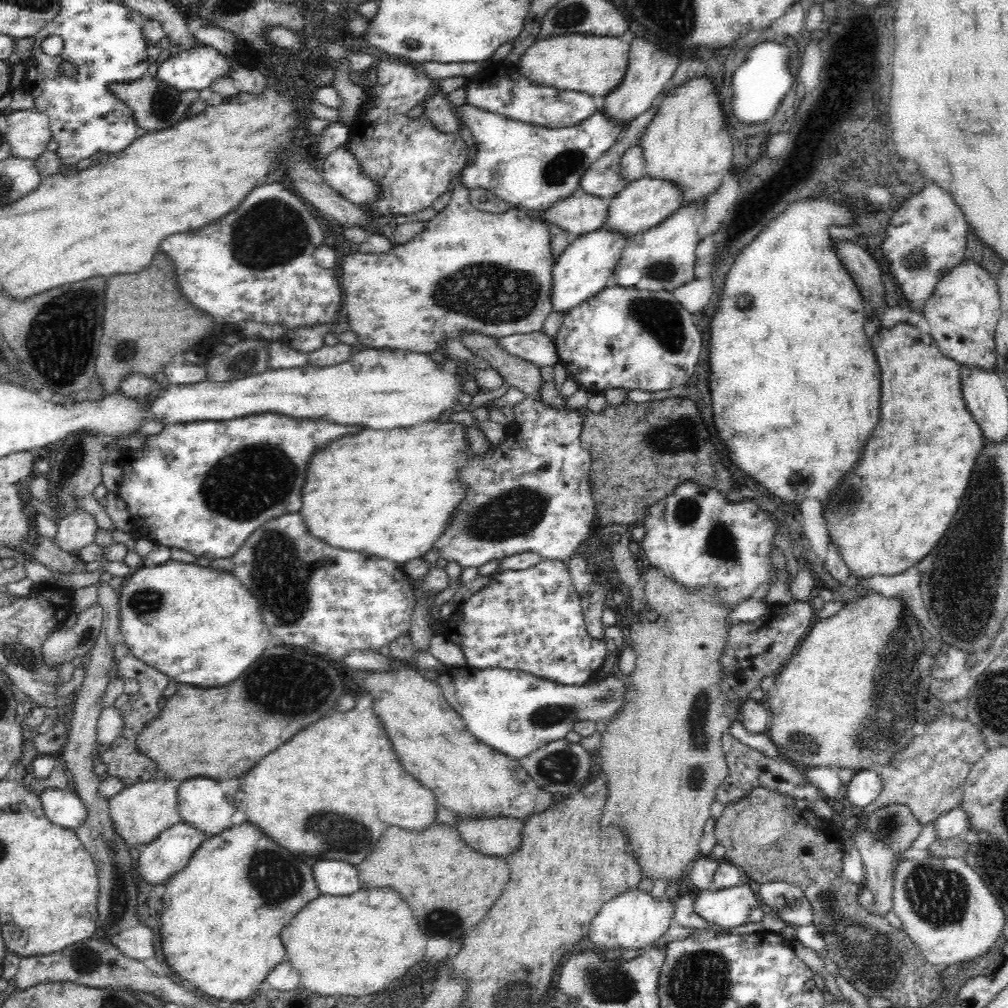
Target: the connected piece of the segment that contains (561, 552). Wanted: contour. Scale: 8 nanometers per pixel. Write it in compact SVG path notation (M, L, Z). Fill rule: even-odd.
M526 396L522 402L518 402L518 404L512 408L512 412L514 413L515 420L519 424L518 430L514 432L513 436L508 438L505 437L498 446L494 446L494 448L492 448L494 454L488 452L484 458L470 456L470 460L465 460L464 456L463 466L460 472L462 472L462 478L464 478L466 484L468 484L468 498L460 504L460 508L458 508L454 520L452 520L450 526L446 528L446 532L444 532L443 536L439 537L439 540L434 542L434 546L432 546L432 548L436 547L439 550L441 558L448 560L448 562L456 561L462 568L479 568L479 566L486 564L486 562L490 562L490 560L502 560L502 558L506 558L507 556L513 556L524 552L534 552L543 559L561 560L565 563L566 560L570 560L570 558L576 554L575 551L580 548L579 544L590 536L590 528L592 528L592 524L596 520L595 502L591 495L589 483L592 456L586 449L582 450L582 448L580 448L579 439L585 417L581 416L580 412L576 410L571 410L571 412L566 412L566 410L554 410L554 408L540 403L538 398L528 396Z

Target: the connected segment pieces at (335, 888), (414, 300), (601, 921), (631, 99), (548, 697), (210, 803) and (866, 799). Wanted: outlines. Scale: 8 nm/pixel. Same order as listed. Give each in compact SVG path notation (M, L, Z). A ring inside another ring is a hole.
M320 860L313 868L316 884L320 894L330 896L350 896L350 892L358 892L358 870L352 864L338 860Z
M460 182L452 185L452 191L448 205L426 221L422 234L417 234L410 242L389 250L386 256L356 251L344 258L340 273L344 288L344 311L350 331L358 335L358 342L371 349L430 355L440 350L438 342L456 338L464 330L500 338L512 334L533 334L543 328L548 314L553 311L550 299L555 264L545 222L517 207L503 213L476 210L470 203L470 189ZM476 282L492 282L492 286L488 284L488 296L476 298Z
M630 889L612 898L610 902L606 901L600 914L592 920L588 938L592 942L592 948L598 948L598 952L614 950L621 953L632 948L645 950L668 930L668 926L672 923L673 912L672 902L666 902L666 900L658 902L646 892Z
M634 38L630 46L630 64L626 70L626 78L620 82L618 88L614 88L608 96L605 96L605 105L602 115L610 119L612 123L618 123L618 127L628 126L631 120L648 110L657 98L662 94L666 84L670 82L677 66L682 60L679 56L671 56L668 51L662 52L654 41L644 40L644 38Z
M450 666L444 670L446 674L440 674L435 683L440 685L446 702L466 721L467 729L477 740L512 760L520 760L554 740L565 739L576 722L607 723L618 716L618 710L626 702L626 678L618 671L594 684L567 687L518 669Z
M198 776L182 781L176 787L181 822L202 831L204 838L232 826L230 818L236 808L228 803L218 781Z
M875 770L856 772L847 788L847 800L854 808L864 809L869 806L882 790L881 777Z

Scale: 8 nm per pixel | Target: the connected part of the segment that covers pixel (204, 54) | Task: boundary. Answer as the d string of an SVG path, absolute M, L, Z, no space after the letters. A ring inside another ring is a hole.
M208 44L168 57L158 64L156 76L180 92L200 92L208 88L218 76L230 75L230 70L230 59L218 52L214 44Z

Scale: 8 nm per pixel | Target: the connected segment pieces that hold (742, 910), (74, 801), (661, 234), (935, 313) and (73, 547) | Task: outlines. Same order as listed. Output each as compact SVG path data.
M741 883L715 892L700 891L694 900L696 914L722 929L742 926L748 922L760 922L764 912L750 887L749 884Z
M47 788L40 793L39 800L46 818L58 827L76 832L86 820L86 806L72 789Z
M706 202L686 203L665 221L627 241L622 257L614 268L616 285L626 289L641 289L650 292L674 290L695 279L696 246L698 228L704 222Z
M964 258L954 269L948 270L934 288L930 299L926 300L923 316L930 324L930 335L939 351L962 365L976 368L994 368L997 348L995 331L1000 316L1000 296L996 278Z
M83 508L72 510L57 523L55 545L64 552L75 554L76 551L95 542L98 525L91 514Z

